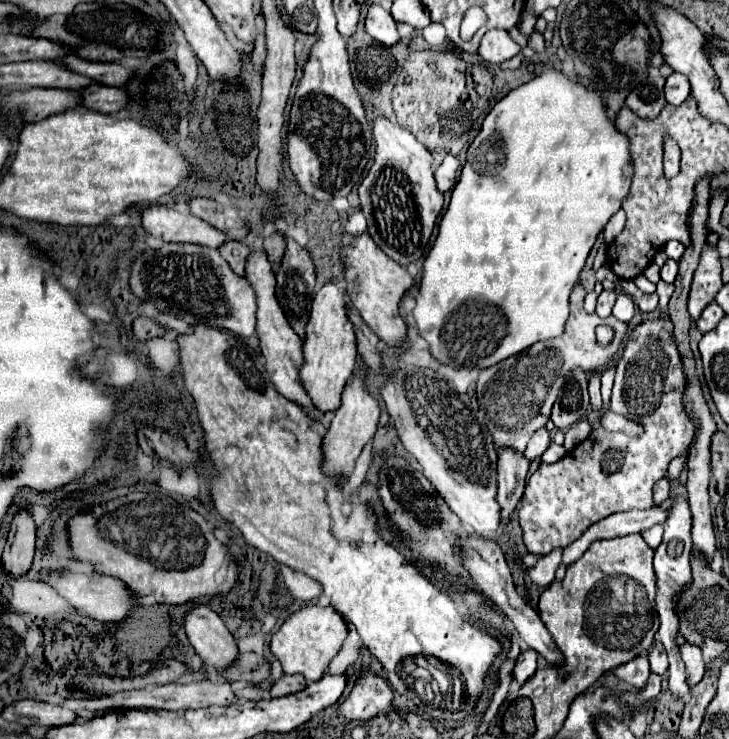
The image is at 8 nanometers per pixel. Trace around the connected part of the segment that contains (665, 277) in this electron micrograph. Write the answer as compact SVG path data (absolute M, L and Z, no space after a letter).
M669 258L669 260L663 264L663 268L661 268L661 280L663 280L663 282L675 282L677 272L679 272L677 262Z

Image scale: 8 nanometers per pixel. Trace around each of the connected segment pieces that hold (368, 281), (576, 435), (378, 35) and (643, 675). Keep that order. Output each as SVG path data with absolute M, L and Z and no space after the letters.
M367 232L355 238L351 246L343 246L341 258L347 266L345 280L349 298L363 316L365 324L379 336L385 346L401 346L407 336L407 324L403 322L403 318L399 318L399 302L403 294L415 284L415 278L403 266L395 264L395 260L387 258Z
M583 420L583 422L579 422L579 424L575 424L575 426L571 426L571 428L567 428L565 430L565 450L571 450L573 446L577 446L581 440L585 440L587 436L589 436L589 432L591 432L591 428L589 428L589 424L587 424L587 420Z
M379 4L369 6L367 18L365 18L365 28L367 28L369 36L373 36L383 46L395 46L399 42L399 38L401 38L399 32L397 32L397 22Z
M637 656L637 658L633 658L631 662L617 666L617 668L613 670L613 674L615 674L617 678L621 678L623 682L635 686L635 688L643 688L645 682L647 682L647 678L649 678L649 674L651 674L651 670L649 670L649 660L647 660L645 656Z

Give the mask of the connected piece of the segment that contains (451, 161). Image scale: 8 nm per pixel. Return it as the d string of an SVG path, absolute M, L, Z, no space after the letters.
M451 154L441 162L441 166L435 172L439 192L447 192L447 190L453 188L455 180L457 180L457 168L459 168L459 160L455 156L451 156Z

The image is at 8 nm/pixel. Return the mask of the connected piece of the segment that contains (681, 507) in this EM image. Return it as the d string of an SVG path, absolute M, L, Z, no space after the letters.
M675 498L671 508L669 508L669 518L665 522L665 534L661 546L655 550L655 574L657 574L657 612L661 618L659 626L659 640L663 642L667 656L669 656L669 690L673 692L675 698L685 698L689 694L689 686L685 682L685 664L679 656L679 646L677 646L677 634L679 634L679 618L675 614L679 594L685 592L685 588L691 584L691 512L689 504L685 498Z

